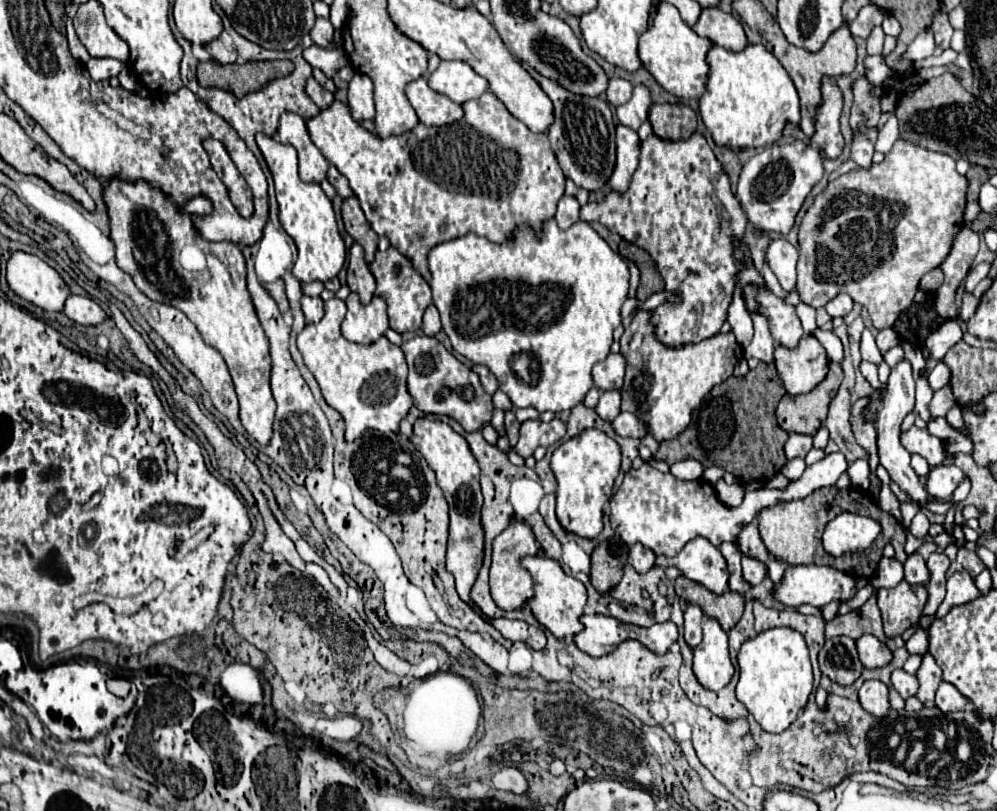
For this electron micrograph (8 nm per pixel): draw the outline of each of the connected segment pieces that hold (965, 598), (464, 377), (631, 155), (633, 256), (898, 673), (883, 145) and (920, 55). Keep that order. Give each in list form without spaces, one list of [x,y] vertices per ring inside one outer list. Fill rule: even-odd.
[[[953,573],[949,579],[947,579],[947,595],[943,599],[943,603],[939,605],[935,617],[945,617],[945,613],[949,613],[951,607],[957,607],[957,605],[963,605],[963,603],[969,603],[973,599],[977,599],[981,593],[977,591],[973,579],[969,573]]]
[[[417,335],[411,341],[403,343],[401,349],[409,365],[409,379],[407,379],[409,395],[423,413],[447,415],[455,419],[467,433],[481,431],[481,427],[491,421],[493,413],[491,395],[487,395],[485,389],[481,387],[479,375],[461,361],[457,361],[435,337]]]
[[[617,125],[617,163],[611,175],[613,191],[623,193],[627,189],[629,179],[639,163],[639,147],[641,141],[637,137],[637,131]]]
[[[623,243],[621,245],[621,255],[629,261],[633,261],[641,273],[641,283],[637,287],[637,301],[645,301],[649,295],[663,291],[665,281],[661,277],[661,273],[655,267],[655,261],[651,259],[651,255],[647,251],[643,251],[641,247],[633,245],[633,243]]]
[[[895,669],[895,671],[893,671],[891,683],[893,683],[893,687],[899,691],[899,695],[901,695],[903,699],[913,697],[913,695],[917,693],[917,689],[919,689],[917,677],[915,677],[915,675],[909,675],[909,673],[903,671],[903,669]]]
[[[891,115],[887,119],[887,123],[881,127],[879,131],[879,139],[877,139],[877,145],[875,145],[875,151],[879,153],[889,153],[893,143],[899,139],[899,129],[897,129],[897,117]]]
[[[925,29],[921,31],[916,39],[909,45],[907,51],[900,57],[906,60],[920,60],[933,55],[935,49],[935,39],[933,39],[933,31]]]

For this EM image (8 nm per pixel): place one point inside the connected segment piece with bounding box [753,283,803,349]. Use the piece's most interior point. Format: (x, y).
(784, 324)

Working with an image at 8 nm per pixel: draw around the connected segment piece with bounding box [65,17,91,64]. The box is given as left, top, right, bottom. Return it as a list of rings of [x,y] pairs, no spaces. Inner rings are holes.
[[[67,17],[65,21],[66,26],[66,37],[69,44],[69,49],[71,54],[75,59],[81,61],[81,63],[86,64],[91,56],[87,52],[86,48],[81,44],[71,18]]]

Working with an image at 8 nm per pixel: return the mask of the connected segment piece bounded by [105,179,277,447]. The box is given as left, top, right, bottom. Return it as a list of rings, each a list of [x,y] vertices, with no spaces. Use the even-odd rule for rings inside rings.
[[[111,179],[105,187],[105,203],[111,217],[111,239],[117,249],[117,265],[131,275],[133,283],[151,301],[181,309],[189,321],[193,321],[203,341],[223,355],[239,397],[241,423],[259,445],[267,447],[273,435],[273,417],[277,409],[269,387],[271,353],[269,339],[247,291],[247,267],[241,249],[231,243],[209,243],[201,239],[189,215],[209,213],[211,205],[205,197],[195,197],[179,209],[159,189],[145,181],[127,183]],[[189,243],[205,251],[207,267],[203,271],[189,273],[181,267],[179,251]]]

